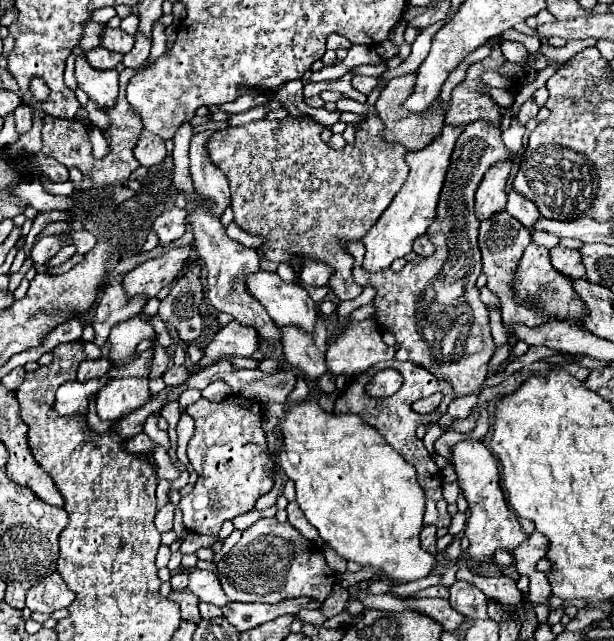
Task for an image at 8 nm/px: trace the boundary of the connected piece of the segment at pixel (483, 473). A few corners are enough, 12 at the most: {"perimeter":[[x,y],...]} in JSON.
{"perimeter":[[482,440],[452,446],[476,564],[526,540]]}

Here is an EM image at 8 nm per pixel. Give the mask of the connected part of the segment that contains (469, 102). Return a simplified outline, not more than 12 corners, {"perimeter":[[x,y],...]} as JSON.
{"perimeter":[[498,44],[466,70],[452,90],[446,124],[476,120],[500,126],[502,108],[484,88],[484,72],[500,72],[508,60]]}

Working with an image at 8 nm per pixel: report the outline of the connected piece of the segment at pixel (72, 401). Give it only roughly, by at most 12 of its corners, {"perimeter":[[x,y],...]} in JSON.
{"perimeter":[[104,374],[86,382],[68,382],[56,390],[60,416],[88,414],[90,396],[108,384]]}

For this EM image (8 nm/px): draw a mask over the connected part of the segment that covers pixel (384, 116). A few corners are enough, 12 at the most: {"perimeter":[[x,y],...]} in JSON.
{"perimeter":[[414,74],[392,78],[374,104],[382,138],[410,152],[426,148],[444,126],[440,100],[426,114],[402,102]]}

